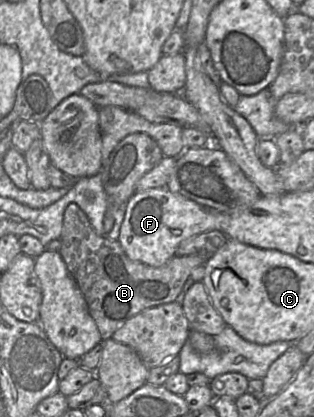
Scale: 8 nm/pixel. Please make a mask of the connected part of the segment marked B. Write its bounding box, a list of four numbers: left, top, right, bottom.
[59,203,209,340]

